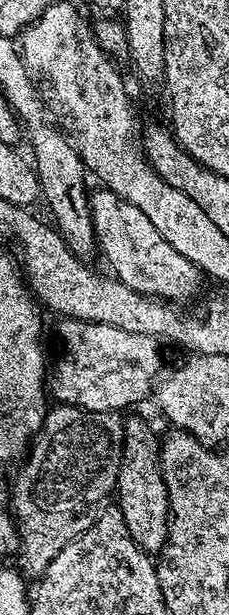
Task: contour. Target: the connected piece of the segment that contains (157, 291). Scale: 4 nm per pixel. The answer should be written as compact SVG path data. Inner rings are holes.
M98 188L90 193L91 219L94 224L96 243L100 253L109 262L114 277L119 278L127 286L161 298L164 301L178 302L193 295L201 279L201 272L191 261L186 260L158 232L149 221L149 216L129 204L116 193L106 188Z

